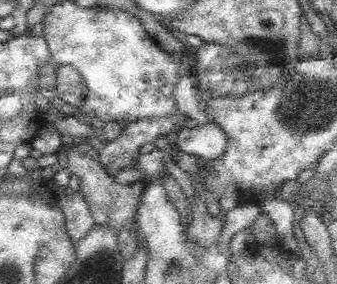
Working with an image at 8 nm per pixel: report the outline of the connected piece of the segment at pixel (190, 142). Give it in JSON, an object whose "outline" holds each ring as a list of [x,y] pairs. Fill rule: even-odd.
{"outline":[[[210,121],[190,130],[179,128],[179,133],[184,134],[184,138],[176,139],[178,149],[195,155],[201,162],[218,159],[228,143],[224,130]]]}

